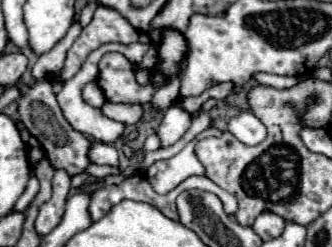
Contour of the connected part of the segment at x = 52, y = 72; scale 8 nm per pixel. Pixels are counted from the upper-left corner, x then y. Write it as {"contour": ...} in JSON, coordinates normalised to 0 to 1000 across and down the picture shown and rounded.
{"contour":[[[220,93],[214,117],[202,126],[202,142],[154,206],[142,206],[142,215],[130,215],[117,231],[117,247],[93,279],[93,304],[99,304],[105,328],[123,328],[136,312],[172,312],[184,296],[184,271],[190,271],[190,247],[196,247],[196,215],[220,182],[220,166],[238,150],[238,134],[244,134],[238,93]]]}

